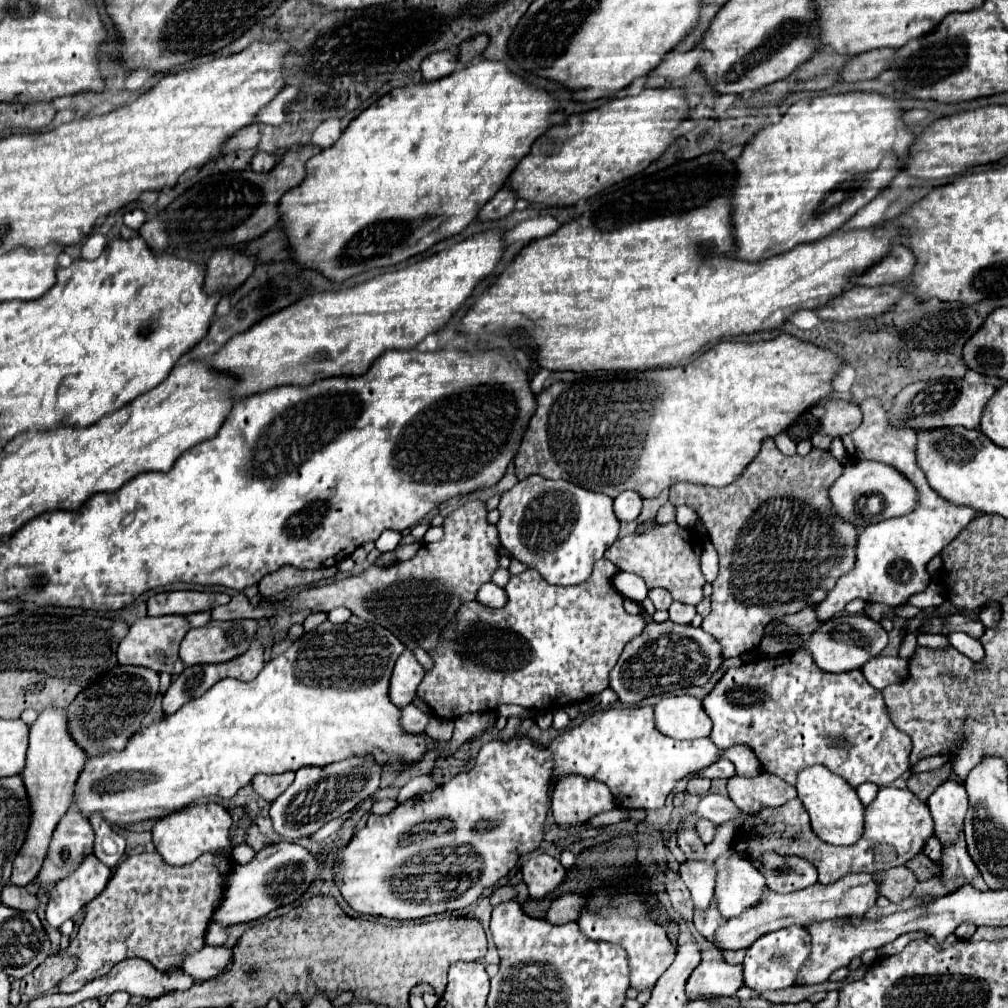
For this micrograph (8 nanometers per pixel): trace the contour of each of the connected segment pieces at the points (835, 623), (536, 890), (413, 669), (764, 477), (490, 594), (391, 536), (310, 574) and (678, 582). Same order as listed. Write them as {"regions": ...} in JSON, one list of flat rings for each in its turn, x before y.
{"regions":[[[846,615,826,621,814,635,808,639,804,649,810,649,816,665,828,673,844,673,850,669,860,669,866,661,876,657,888,645,888,633,882,625,866,615]],[[536,855,522,865,522,875,530,897,544,899,564,881,566,869,550,855]],[[406,649,398,657,392,679,390,679,390,699,392,699,392,703,398,705,398,707,410,705,416,697,416,689,418,689,420,681,424,679,424,675,426,675,426,671,416,661,414,653]],[[770,439,762,443,760,453,746,467,742,477,726,487,688,483,676,483,670,487,670,503,676,507,690,505,696,509,698,517,708,529,712,545,720,555,720,573,712,583,712,611,708,617,704,617,702,629,716,637,726,659,758,647,764,637,764,627,770,621,824,601,836,581,854,567,854,547,860,533,856,525,832,511,832,501,828,497,828,489,842,475,842,471,844,467,830,455,830,451,812,449,806,457,788,457,782,455]],[[486,583,482,585,482,589,478,591,478,597,476,597,482,605,486,607,492,607,492,609,500,609,506,605,506,591,494,583]],[[384,531,382,535,380,535,380,539,376,539,376,549,378,551,394,551,396,547,398,547,398,543,402,541,402,533,398,533,398,531]],[[282,567,270,575,266,575,260,583,260,595,262,597,274,597,276,593,282,593,294,585,306,585,306,583,316,583,320,579,336,577,338,567,330,569,296,569,296,567]],[[676,523,668,525,656,525,648,533,632,533,624,539,618,539,604,557,614,561,614,565,620,571,630,571,646,579,648,587,664,587,672,593,674,601,696,605,702,601,702,587,706,583,702,571,700,571,700,555,702,555,702,543,700,539,690,531,682,529]]]}

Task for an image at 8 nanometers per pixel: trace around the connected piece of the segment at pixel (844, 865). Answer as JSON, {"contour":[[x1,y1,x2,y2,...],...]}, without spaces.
{"contour":[[882,787,878,791,878,797,866,807,866,831,862,839,850,847,836,847,820,841,810,831,808,813,804,811,800,799,792,799,780,807,764,807,758,813,758,819,758,825,752,825,746,837,736,841,736,851,746,855,746,859,758,869,762,867,762,855,768,851,778,855,798,855,808,859,818,869,818,883,824,885,834,883,838,877,848,873,874,873,904,865,914,855,918,855,926,841,934,835,934,821,928,805,920,801,912,791,896,787]]}

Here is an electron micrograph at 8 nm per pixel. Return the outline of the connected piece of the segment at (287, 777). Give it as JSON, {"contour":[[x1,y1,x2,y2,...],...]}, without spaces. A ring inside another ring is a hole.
{"contour":[[282,773,282,775,256,775,252,779,252,787,258,797,266,801,274,801,278,795,282,795,288,785,294,781,294,773]]}

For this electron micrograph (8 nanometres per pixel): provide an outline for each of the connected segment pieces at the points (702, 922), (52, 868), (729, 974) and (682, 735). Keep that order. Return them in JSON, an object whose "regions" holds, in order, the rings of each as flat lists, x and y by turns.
{"regions":[[[712,899,712,903,710,903,708,909,704,909,704,911,696,909,696,911,694,911,694,925,696,925,698,933,700,933,702,937,706,937,710,943,714,943,714,933,716,933,716,929,718,929,720,925,724,925,726,921,728,921,728,919,720,915,714,899]],[[72,805,52,835,42,871,36,877,38,885,52,889,58,879,70,875,80,865,80,861,92,853,92,845,94,831,78,807]],[[702,961,686,983,686,995,734,995,742,981,742,965,730,965,726,961]],[[690,695,666,697,654,707,656,727,672,739,700,739,712,731,712,721,702,701]]]}

